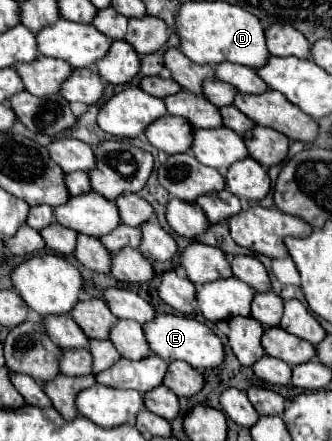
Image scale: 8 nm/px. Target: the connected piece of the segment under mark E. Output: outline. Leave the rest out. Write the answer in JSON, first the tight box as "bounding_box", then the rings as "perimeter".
{"bounding_box":[143,313,225,369],"perimeter":[[[157,313],[155,319],[143,327],[143,331],[145,331],[151,353],[163,359],[181,359],[181,361],[187,361],[195,369],[213,369],[223,363],[225,351],[223,351],[221,339],[207,325],[191,317],[173,315],[173,313]]]}

